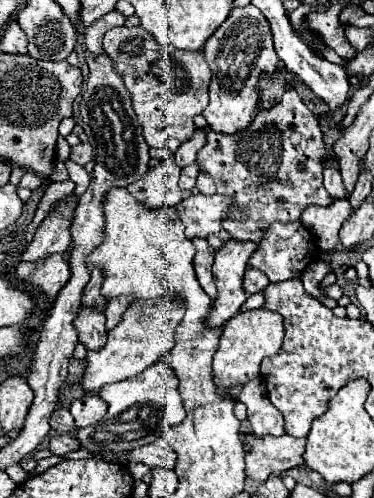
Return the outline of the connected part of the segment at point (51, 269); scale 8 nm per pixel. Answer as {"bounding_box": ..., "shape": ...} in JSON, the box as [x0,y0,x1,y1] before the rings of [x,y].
{"bounding_box":[17,254,69,306],"shape":[[[55,254],[47,260],[39,260],[35,264],[19,264],[17,266],[17,278],[23,282],[31,282],[47,300],[51,306],[57,298],[59,290],[69,280],[69,266],[67,266],[67,254]]]}

